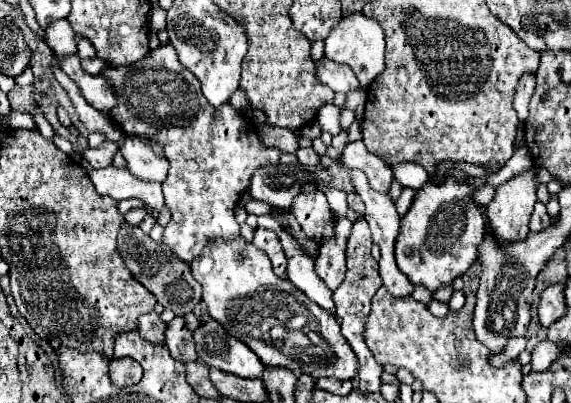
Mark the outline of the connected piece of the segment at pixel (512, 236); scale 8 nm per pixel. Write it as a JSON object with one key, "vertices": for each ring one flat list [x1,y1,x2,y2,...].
{"vertices":[[537,166,537,168,531,168,531,170,513,176,509,182,501,184,495,190,495,198,493,198,493,202,487,204,485,214,493,226,493,234,499,242,515,242,515,240,527,238,527,234,530,232,531,212,533,212,535,202,537,202,537,184,547,184,549,180,553,179,551,174,547,174,547,170]]}

